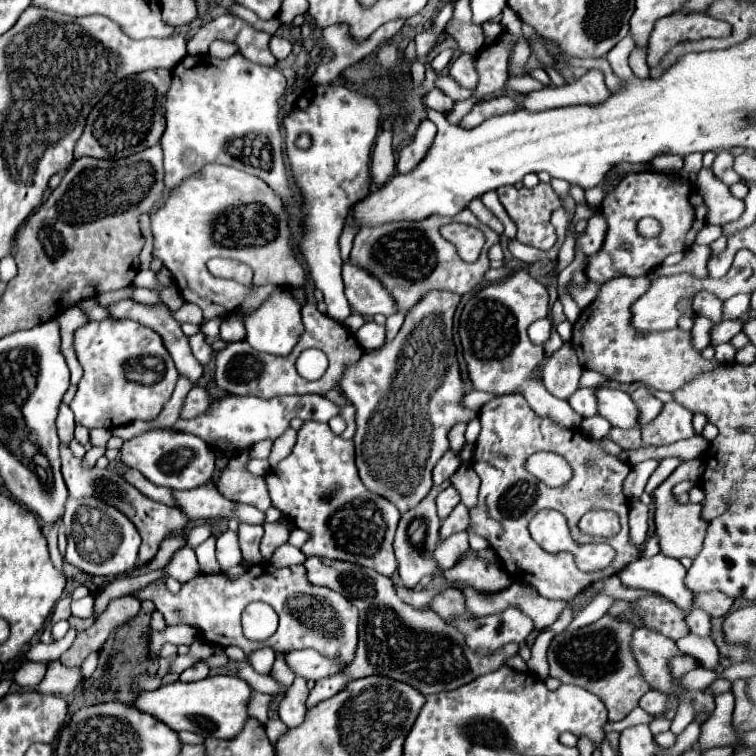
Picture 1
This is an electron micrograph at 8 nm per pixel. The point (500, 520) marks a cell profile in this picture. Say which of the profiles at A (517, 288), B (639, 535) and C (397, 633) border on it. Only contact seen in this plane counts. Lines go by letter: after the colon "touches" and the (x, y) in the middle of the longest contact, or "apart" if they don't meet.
A: touches (534, 411)
B: touches (629, 528)
C: apart

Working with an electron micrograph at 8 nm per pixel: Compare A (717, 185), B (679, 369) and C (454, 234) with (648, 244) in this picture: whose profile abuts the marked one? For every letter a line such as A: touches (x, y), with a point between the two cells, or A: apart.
A: touches (704, 201)
B: touches (623, 275)
C: apart

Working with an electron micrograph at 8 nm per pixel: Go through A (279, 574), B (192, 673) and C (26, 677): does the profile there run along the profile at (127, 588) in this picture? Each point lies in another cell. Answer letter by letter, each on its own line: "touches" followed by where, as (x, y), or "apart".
A: touches (146, 585)
B: apart
C: apart

